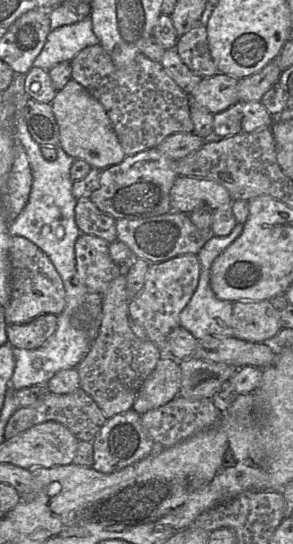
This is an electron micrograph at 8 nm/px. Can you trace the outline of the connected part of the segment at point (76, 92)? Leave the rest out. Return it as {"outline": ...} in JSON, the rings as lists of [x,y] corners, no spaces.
{"outline":[[[70,79],[61,90],[56,92],[51,106],[59,127],[59,145],[68,155],[74,159],[82,159],[99,170],[116,165],[126,157],[104,106],[78,82]]]}

